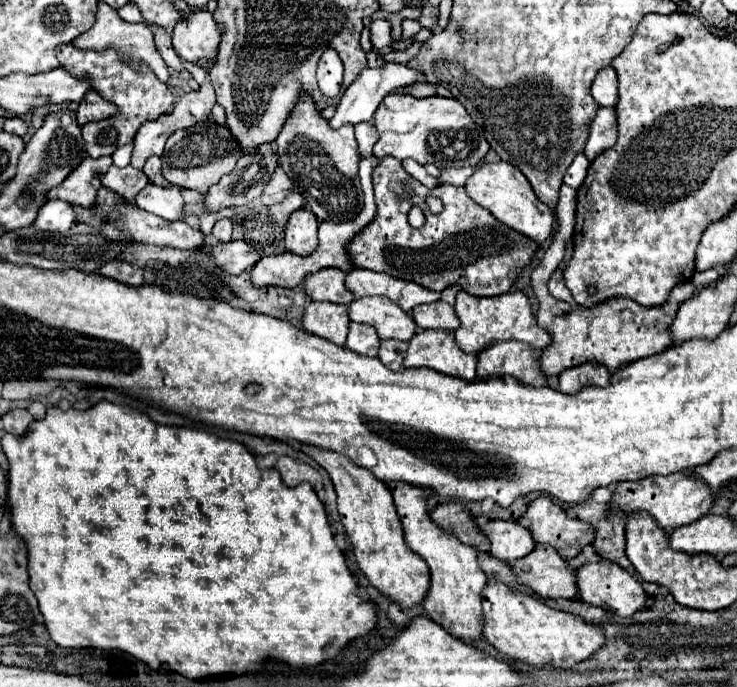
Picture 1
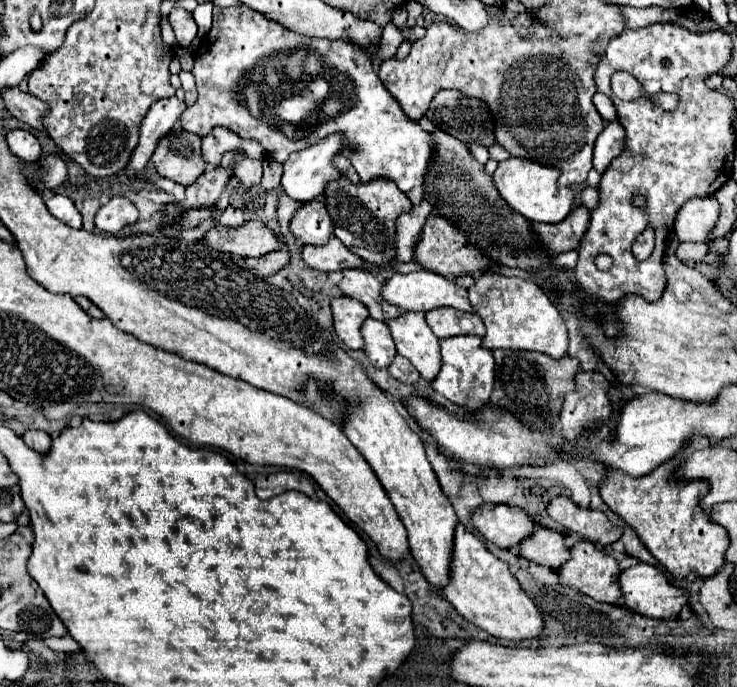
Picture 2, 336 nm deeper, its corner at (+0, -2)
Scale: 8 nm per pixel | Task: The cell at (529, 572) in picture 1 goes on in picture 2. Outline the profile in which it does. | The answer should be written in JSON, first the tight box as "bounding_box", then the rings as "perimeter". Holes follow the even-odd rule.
{"bounding_box":[556,541,620,603],"perimeter":[[[580,541],[576,545],[572,545],[570,549],[570,559],[556,569],[560,585],[564,587],[572,587],[584,595],[590,595],[596,601],[604,601],[604,603],[616,603],[620,599],[620,585],[618,585],[618,573],[620,567],[616,563],[614,557],[610,557],[608,553],[598,551],[590,541]]]}

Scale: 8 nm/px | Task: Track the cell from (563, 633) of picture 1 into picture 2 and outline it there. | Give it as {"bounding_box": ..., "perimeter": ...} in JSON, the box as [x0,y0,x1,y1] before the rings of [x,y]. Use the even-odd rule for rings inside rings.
{"bounding_box":[444,523,544,643],"perimeter":[[[462,523],[456,527],[454,535],[454,559],[450,571],[450,583],[444,587],[444,597],[452,607],[470,623],[484,629],[486,633],[520,643],[524,639],[536,639],[542,633],[544,619],[534,607],[534,601],[522,591],[520,583],[512,577],[508,565],[494,557],[484,543],[470,533]]]}

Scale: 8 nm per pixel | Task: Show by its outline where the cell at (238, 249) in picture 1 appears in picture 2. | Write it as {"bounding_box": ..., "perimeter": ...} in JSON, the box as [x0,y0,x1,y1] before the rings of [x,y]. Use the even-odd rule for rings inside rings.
{"bounding_box":[246,249,290,275],"perimeter":[[[278,249],[278,251],[272,251],[272,253],[266,253],[262,257],[256,257],[256,259],[246,259],[246,265],[250,269],[258,269],[260,275],[272,275],[276,271],[280,271],[290,259],[290,253],[286,249]]]}

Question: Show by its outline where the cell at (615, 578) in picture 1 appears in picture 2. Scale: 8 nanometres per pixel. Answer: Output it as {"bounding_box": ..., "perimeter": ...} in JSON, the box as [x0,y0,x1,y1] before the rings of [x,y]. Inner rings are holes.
{"bounding_box":[620,563,688,619],"perimeter":[[[638,563],[634,567],[628,567],[624,571],[620,571],[620,589],[622,589],[622,601],[624,605],[644,617],[652,617],[652,619],[672,619],[680,613],[680,609],[688,603],[688,593],[670,585],[668,579],[664,577],[664,573],[648,563]]]}

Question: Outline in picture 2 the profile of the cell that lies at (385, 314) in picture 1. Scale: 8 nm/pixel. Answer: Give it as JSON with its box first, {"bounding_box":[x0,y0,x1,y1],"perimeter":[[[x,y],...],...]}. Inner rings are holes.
{"bounding_box":[384,313,440,381],"perimeter":[[[404,313],[384,321],[392,333],[396,349],[420,373],[432,381],[440,367],[440,341],[428,327],[424,313]]]}

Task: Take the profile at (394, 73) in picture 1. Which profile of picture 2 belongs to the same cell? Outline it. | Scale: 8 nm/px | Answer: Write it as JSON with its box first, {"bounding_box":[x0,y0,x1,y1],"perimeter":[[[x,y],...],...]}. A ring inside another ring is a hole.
{"bounding_box":[282,133,348,203],"perimeter":[[[334,133],[334,135],[328,135],[326,139],[320,139],[318,143],[310,145],[310,147],[302,149],[302,151],[294,151],[294,153],[288,157],[288,161],[284,163],[282,189],[284,189],[292,199],[302,201],[302,203],[318,197],[318,195],[324,191],[324,187],[326,187],[326,183],[328,183],[330,179],[340,177],[340,171],[336,169],[336,165],[332,163],[332,159],[346,147],[346,143],[348,143],[348,141],[346,141],[346,135]]]}

